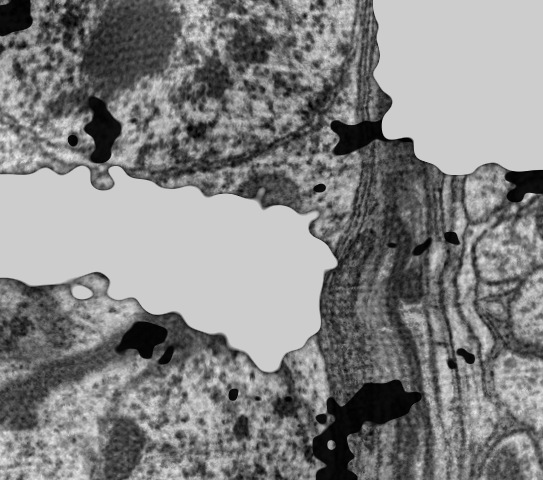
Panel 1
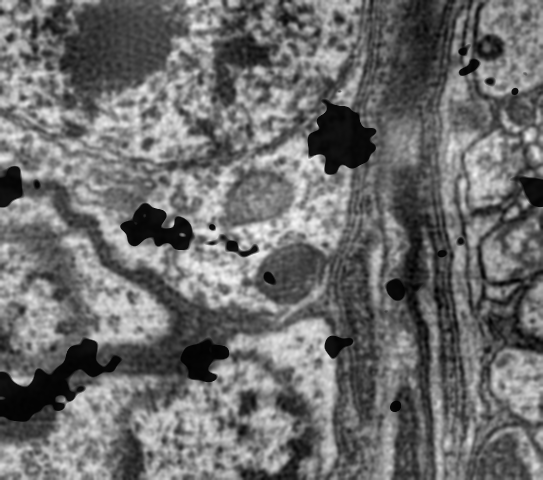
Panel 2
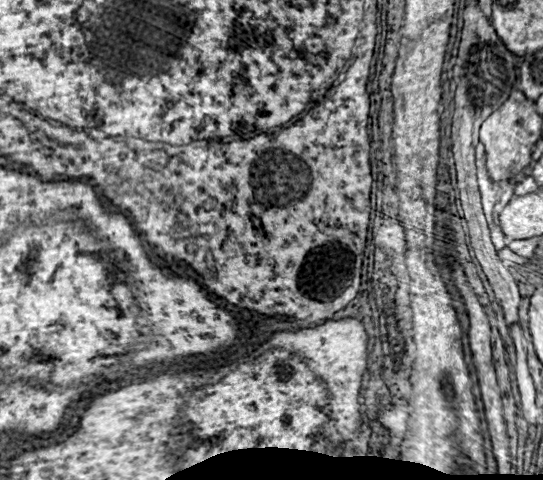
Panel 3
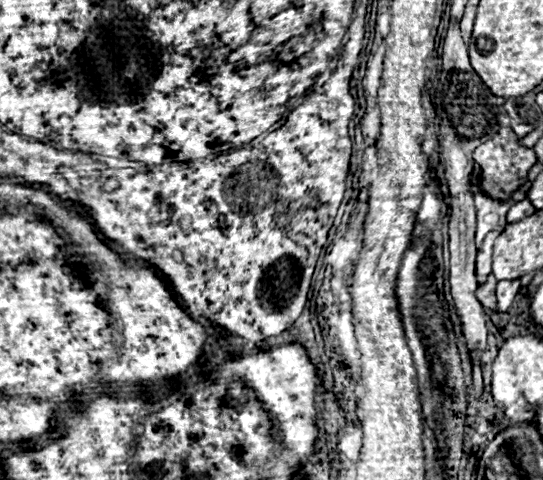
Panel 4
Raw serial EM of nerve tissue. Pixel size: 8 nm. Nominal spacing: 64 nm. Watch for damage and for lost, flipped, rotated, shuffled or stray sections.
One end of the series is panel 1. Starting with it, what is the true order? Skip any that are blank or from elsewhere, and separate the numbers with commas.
1, 2, 3, 4

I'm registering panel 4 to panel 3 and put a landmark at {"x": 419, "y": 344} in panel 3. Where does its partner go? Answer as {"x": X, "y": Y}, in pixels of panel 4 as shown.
{"x": 372, "y": 375}

